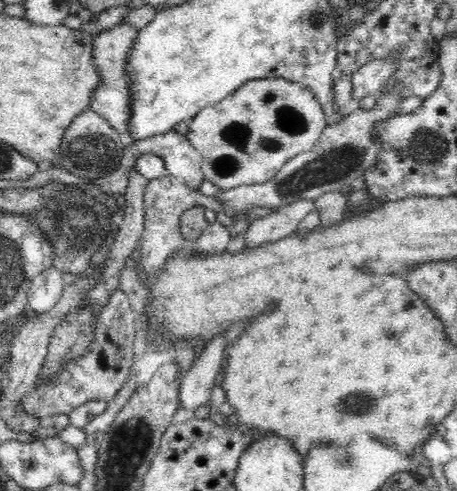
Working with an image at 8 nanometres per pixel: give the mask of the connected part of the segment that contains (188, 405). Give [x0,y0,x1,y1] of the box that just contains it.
[179,336,226,410]

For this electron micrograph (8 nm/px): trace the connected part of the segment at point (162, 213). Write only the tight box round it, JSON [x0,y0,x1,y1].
[140,174,227,284]

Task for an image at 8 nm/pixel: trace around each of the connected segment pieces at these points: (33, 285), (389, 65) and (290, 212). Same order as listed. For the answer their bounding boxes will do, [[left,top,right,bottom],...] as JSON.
[[26,266,66,312],[352,55,398,100],[245,200,316,247]]

